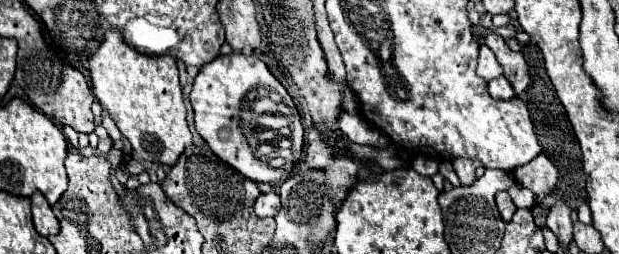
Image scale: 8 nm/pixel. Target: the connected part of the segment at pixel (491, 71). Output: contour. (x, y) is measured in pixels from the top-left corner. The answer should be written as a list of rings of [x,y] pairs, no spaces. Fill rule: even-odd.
[[[482,45],[482,47],[480,47],[480,55],[478,55],[478,69],[476,69],[476,73],[478,73],[478,77],[482,77],[482,79],[486,79],[486,81],[496,79],[496,77],[500,77],[500,75],[502,75],[502,67],[498,65],[498,61],[496,61],[494,53],[492,53],[486,45]]]

